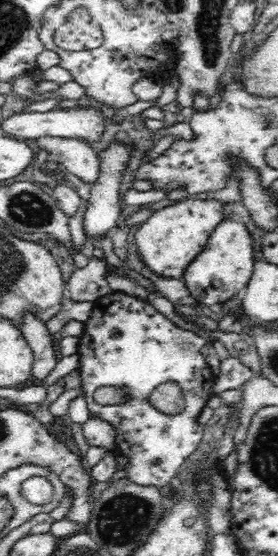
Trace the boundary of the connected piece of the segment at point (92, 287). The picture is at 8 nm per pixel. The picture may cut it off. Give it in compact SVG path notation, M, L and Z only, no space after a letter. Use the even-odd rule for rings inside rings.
M107 255L101 259L97 256L89 259L89 264L83 269L77 269L71 275L70 280L67 283L67 288L71 291L71 298L75 301L97 301L100 297L110 295L112 290L109 287L108 281L106 280L106 269L107 269Z

